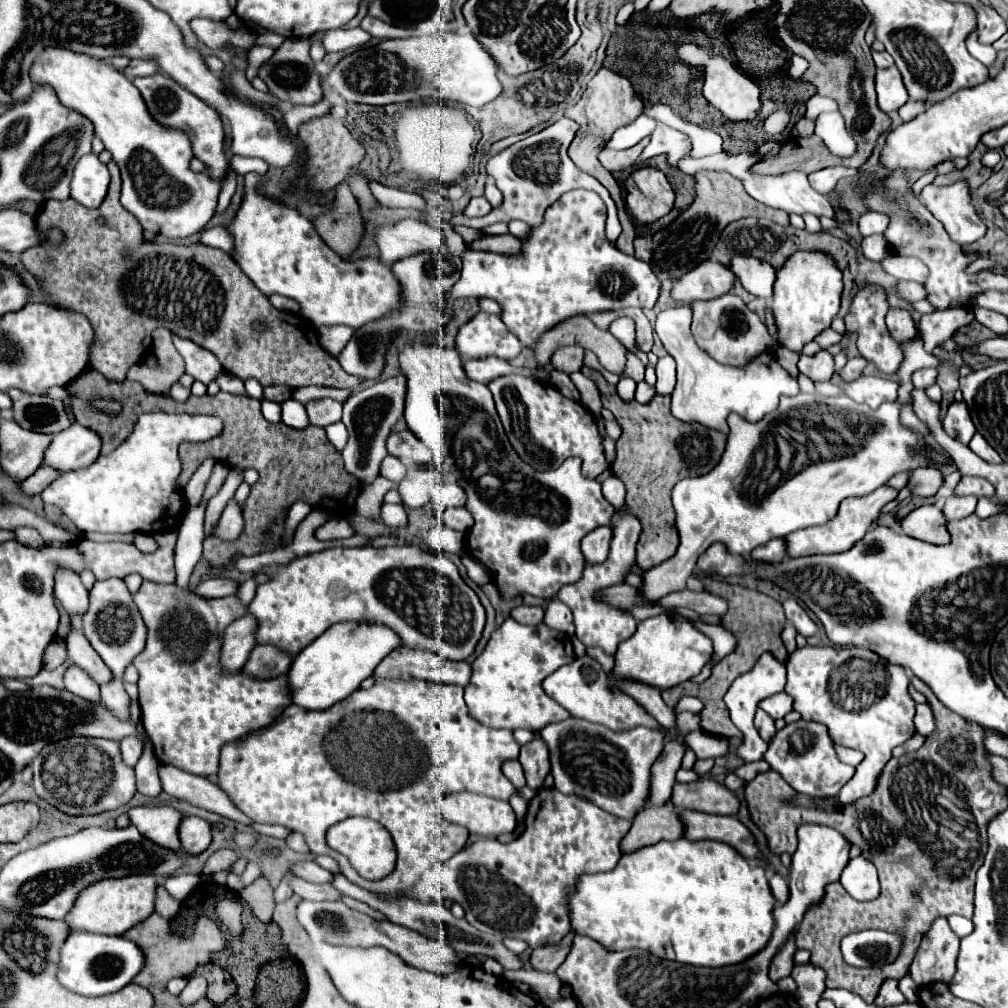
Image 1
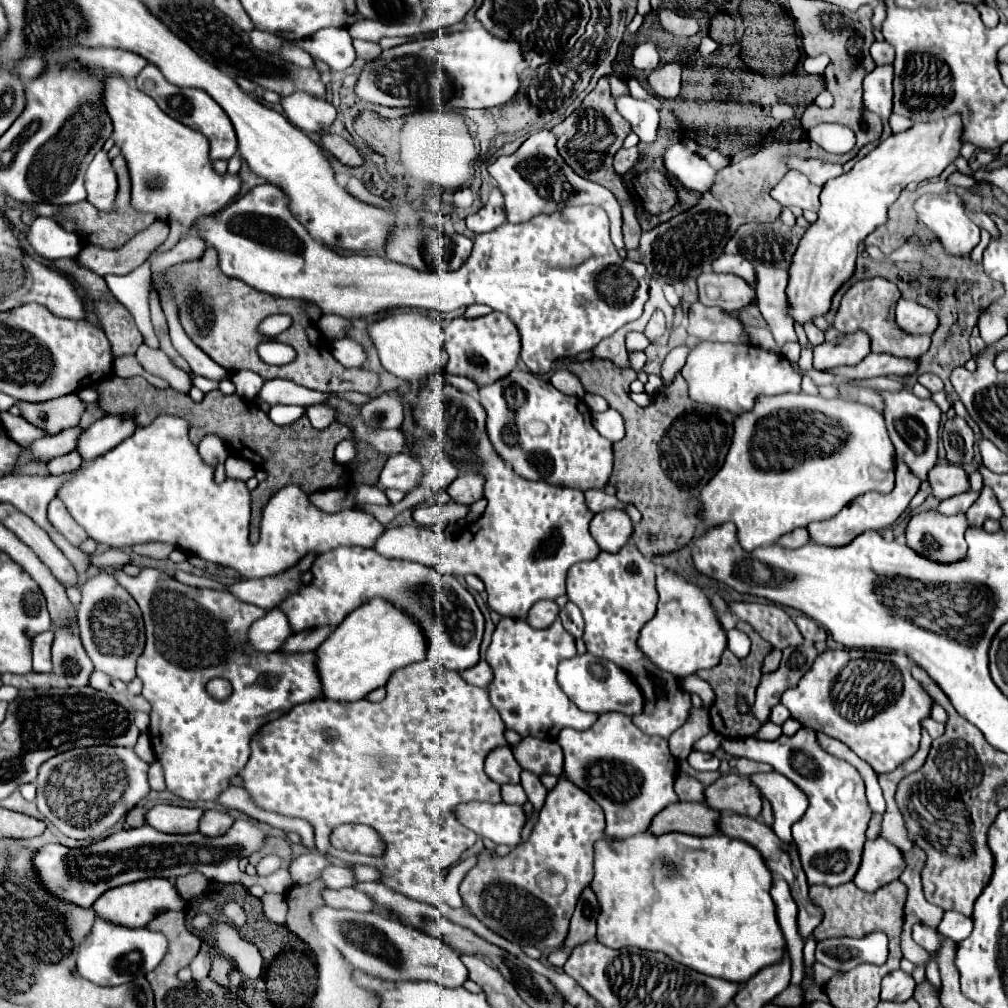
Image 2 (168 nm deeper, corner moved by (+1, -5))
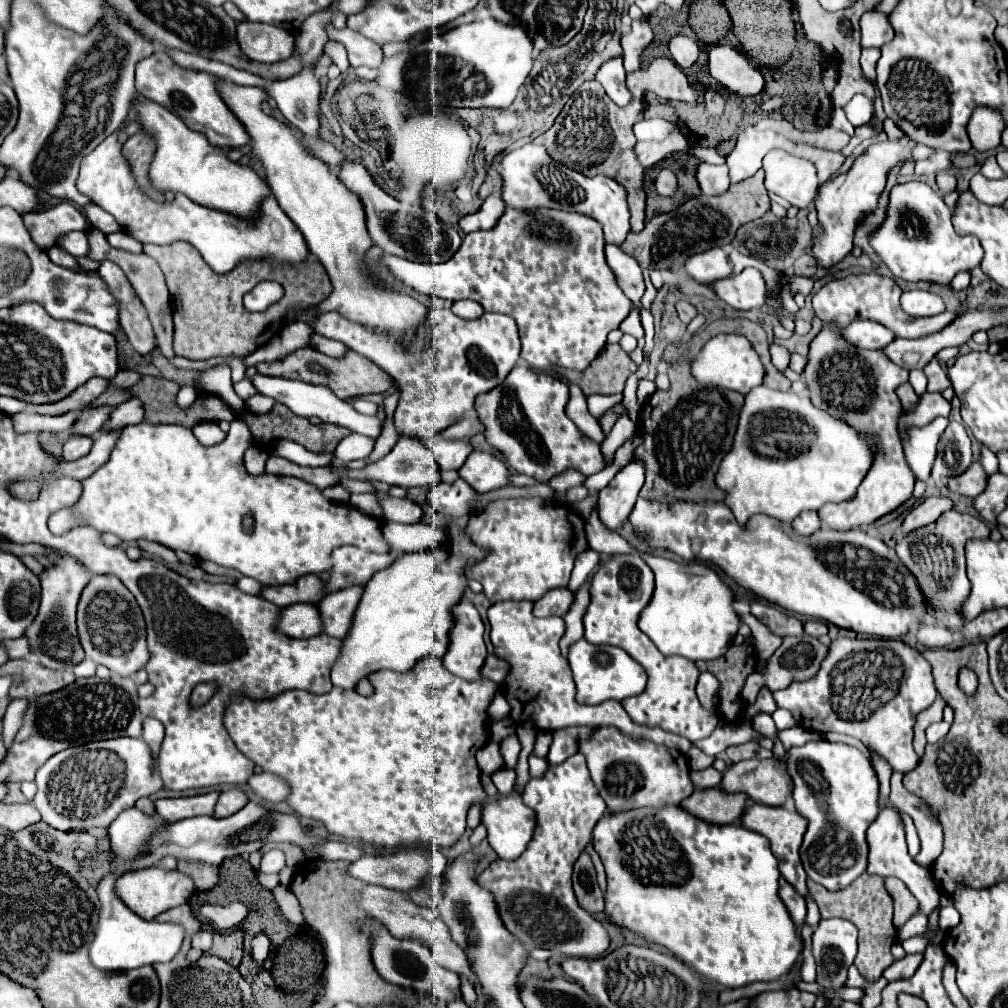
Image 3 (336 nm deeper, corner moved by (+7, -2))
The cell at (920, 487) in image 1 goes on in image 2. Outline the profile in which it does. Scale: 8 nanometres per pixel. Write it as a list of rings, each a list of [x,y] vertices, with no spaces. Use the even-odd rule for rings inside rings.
[[[935,465],[929,471],[929,483],[931,483],[931,493],[943,501],[953,495],[959,495],[969,489],[967,475],[961,467],[955,465]]]

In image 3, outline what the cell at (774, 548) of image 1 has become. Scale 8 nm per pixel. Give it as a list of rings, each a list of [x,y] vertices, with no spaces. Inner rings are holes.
[[[805,510],[801,512],[795,522],[793,522],[793,528],[795,532],[803,532],[803,534],[813,534],[821,528],[821,520],[819,520],[819,514],[813,512],[813,510]]]

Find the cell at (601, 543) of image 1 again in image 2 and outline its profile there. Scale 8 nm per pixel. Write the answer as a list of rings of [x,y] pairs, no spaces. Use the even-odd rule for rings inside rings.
[[[601,511],[591,521],[591,535],[601,551],[617,553],[631,537],[633,523],[623,511]]]

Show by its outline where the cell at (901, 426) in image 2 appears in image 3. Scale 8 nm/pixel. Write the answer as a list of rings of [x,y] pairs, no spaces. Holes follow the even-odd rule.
[[[925,392],[915,410],[903,410],[903,418],[899,418],[899,434],[903,436],[907,424],[927,424],[927,420],[935,420],[937,416],[949,416],[951,402],[943,398],[943,394]]]

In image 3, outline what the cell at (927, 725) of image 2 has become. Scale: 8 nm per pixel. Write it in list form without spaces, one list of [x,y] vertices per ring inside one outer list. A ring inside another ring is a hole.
[[[937,722],[937,724],[931,724],[929,728],[927,728],[927,742],[937,742],[937,740],[941,740],[945,734],[949,732],[949,724],[947,722]]]

